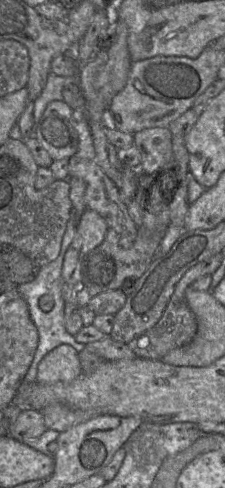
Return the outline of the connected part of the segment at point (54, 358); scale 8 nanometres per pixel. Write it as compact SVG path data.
M62 344L50 351L38 364L37 382L54 384L70 382L82 372L79 352L68 344Z

